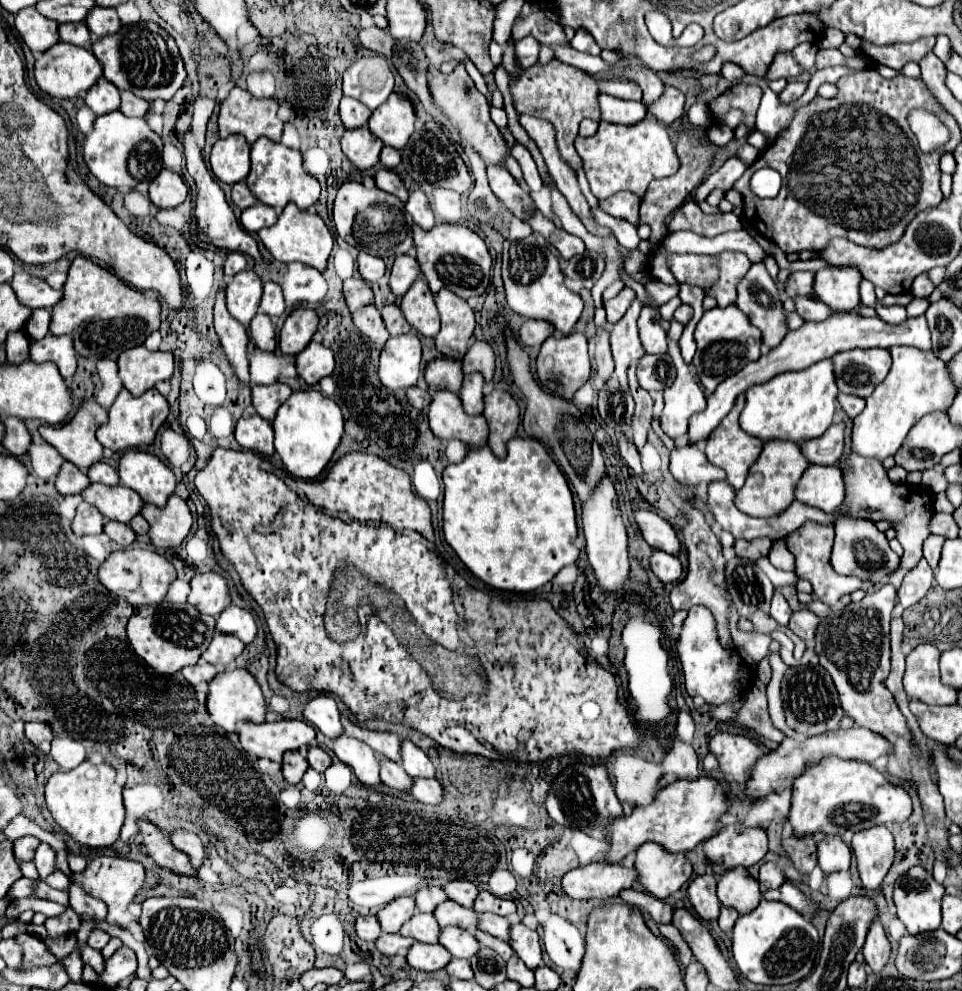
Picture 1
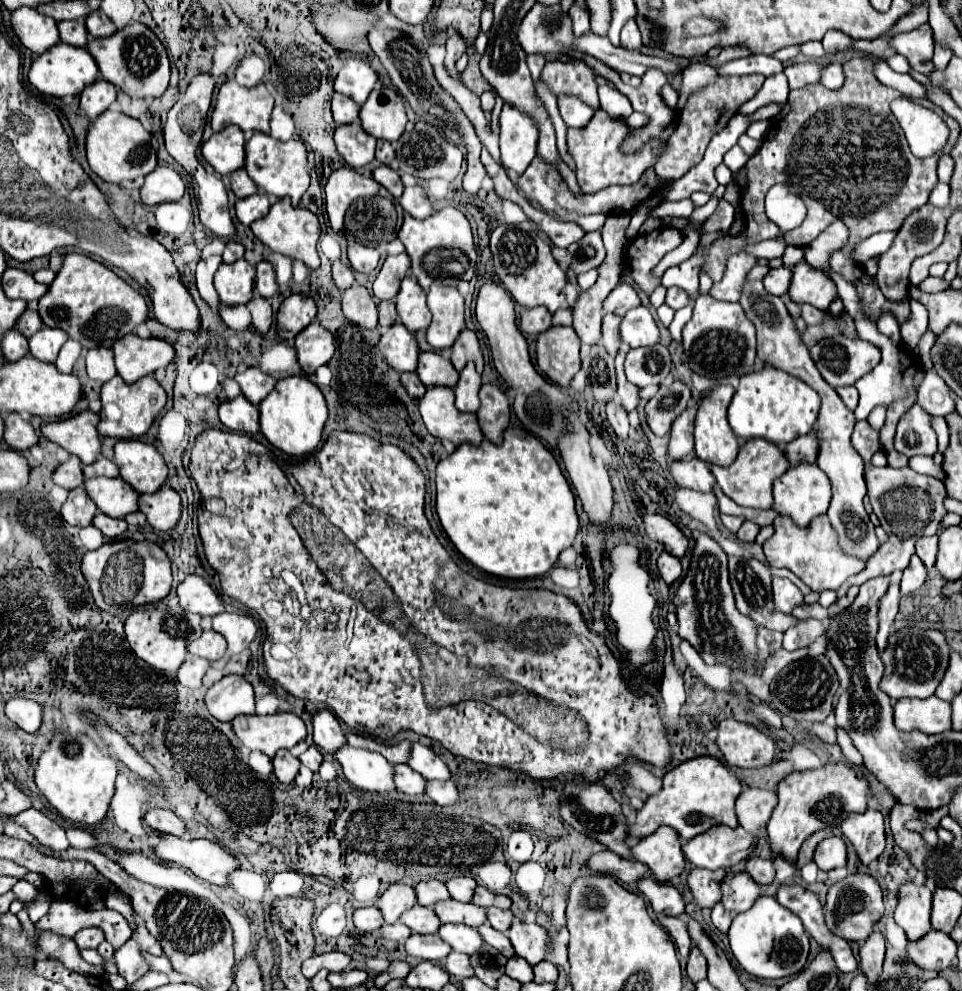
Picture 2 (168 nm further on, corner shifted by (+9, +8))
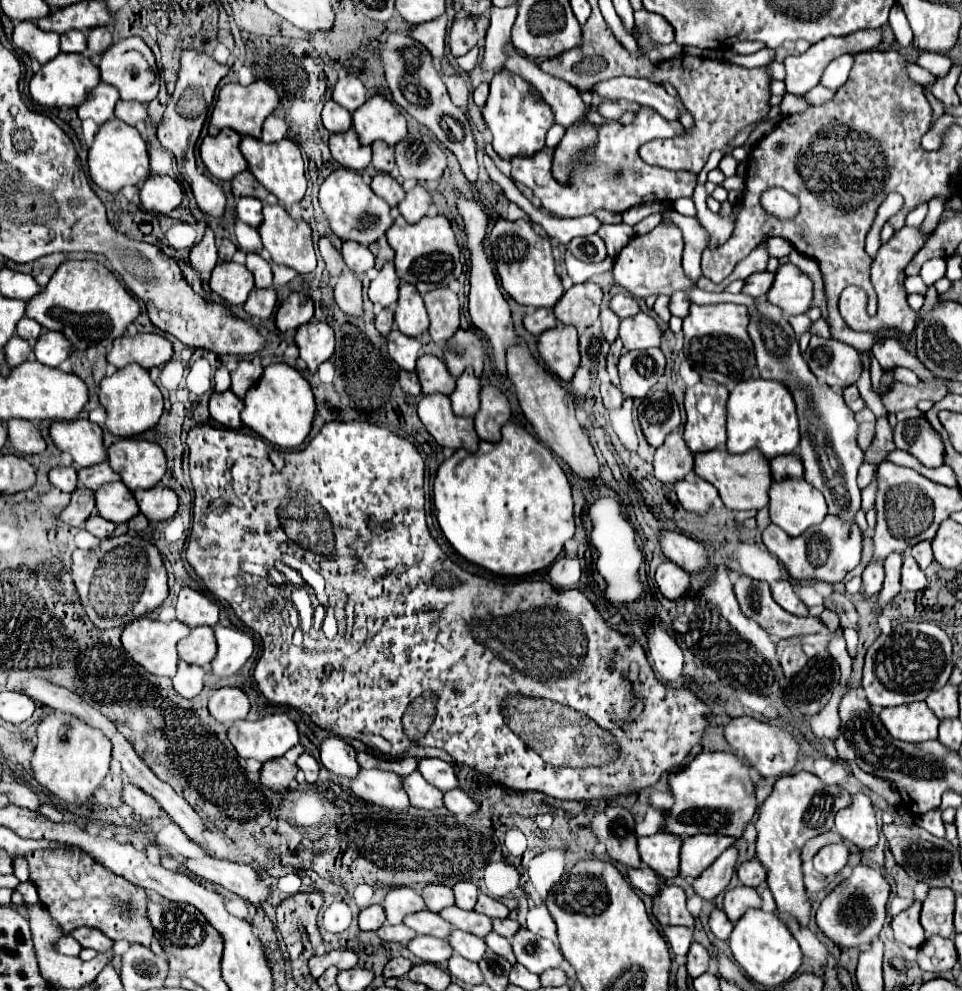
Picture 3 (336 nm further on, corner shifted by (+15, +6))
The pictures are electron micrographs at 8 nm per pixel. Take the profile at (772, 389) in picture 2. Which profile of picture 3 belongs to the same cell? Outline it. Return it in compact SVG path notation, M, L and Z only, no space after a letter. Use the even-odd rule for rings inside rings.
M745 380L739 382L727 402L727 450L743 454L757 448L767 460L781 454L791 454L799 446L799 422L795 402L789 390L775 380Z

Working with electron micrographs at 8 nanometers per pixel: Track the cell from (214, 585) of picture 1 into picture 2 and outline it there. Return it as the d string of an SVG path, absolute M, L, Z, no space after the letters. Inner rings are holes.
M189 574L179 584L177 596L179 596L179 604L187 612L195 612L201 616L215 616L223 612L223 600L199 574Z

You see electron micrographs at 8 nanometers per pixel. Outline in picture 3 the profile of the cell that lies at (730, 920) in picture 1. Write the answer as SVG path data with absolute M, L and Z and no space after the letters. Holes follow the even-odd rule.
M713 910L709 916L709 928L719 940L729 940L733 932L733 922L725 916L723 910Z

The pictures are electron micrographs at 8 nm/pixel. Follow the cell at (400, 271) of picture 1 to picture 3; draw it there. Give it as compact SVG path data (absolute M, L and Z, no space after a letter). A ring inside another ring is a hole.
M387 262L381 268L379 276L371 282L369 298L371 298L371 302L381 304L385 308L389 308L391 304L397 302L397 298L399 298L399 278L395 274L393 262Z

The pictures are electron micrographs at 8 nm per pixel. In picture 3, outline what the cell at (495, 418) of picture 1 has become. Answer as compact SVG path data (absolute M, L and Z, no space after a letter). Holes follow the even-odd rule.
M497 386L481 388L481 408L475 414L475 430L481 440L499 442L501 426L511 418L507 396Z

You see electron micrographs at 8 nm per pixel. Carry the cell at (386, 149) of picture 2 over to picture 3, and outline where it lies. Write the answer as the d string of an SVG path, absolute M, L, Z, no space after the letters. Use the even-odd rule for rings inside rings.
M375 142L373 146L373 168L377 172L391 172L395 166L395 158L393 158L393 150L385 144L385 142Z

